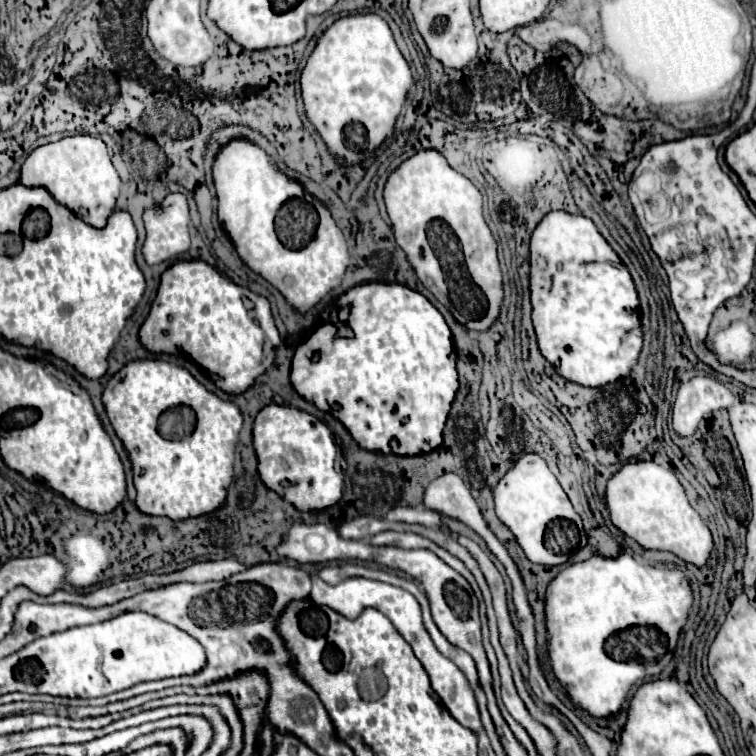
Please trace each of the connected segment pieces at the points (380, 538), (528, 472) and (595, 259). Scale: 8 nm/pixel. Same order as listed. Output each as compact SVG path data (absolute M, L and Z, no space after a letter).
M380 532L376 534L370 544L372 546L398 546L398 548L418 548L418 540L422 536L418 534L400 534L400 532Z
M538 454L522 456L512 470L494 488L496 514L502 524L516 536L530 562L542 566L566 564L584 544L582 518L572 508L566 492Z
M562 210L542 218L530 240L530 300L540 352L562 378L586 388L598 388L632 372L642 350L640 300L628 268L592 220Z

